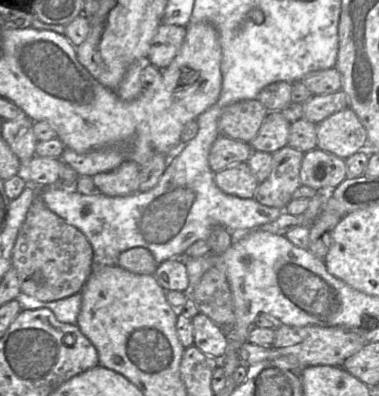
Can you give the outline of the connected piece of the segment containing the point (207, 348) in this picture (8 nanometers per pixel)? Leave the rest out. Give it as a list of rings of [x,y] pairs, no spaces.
[[[199,312],[192,318],[194,328],[194,343],[203,353],[221,360],[229,344],[223,329],[208,316]]]

